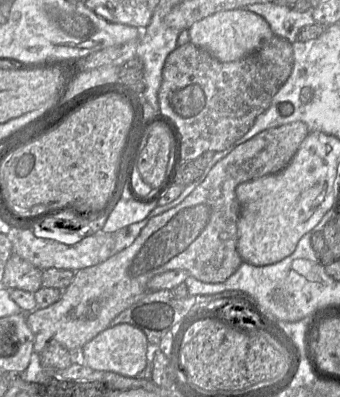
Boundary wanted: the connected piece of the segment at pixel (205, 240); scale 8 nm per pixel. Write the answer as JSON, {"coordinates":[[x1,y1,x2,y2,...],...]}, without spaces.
{"coordinates":[[301,121,258,133,218,161,204,181,179,205,153,217,129,247,98,265,76,271,73,281,63,290,57,302,47,308,26,313,27,324,34,335,34,361,51,341,58,342,69,351,81,350,87,342,108,328,117,315,139,301,149,291,148,282,158,274,182,269,188,271,196,279,207,283,218,283,228,279,243,262,237,250,240,216,240,205,236,197,237,186,283,170,308,134,307,125]]}

